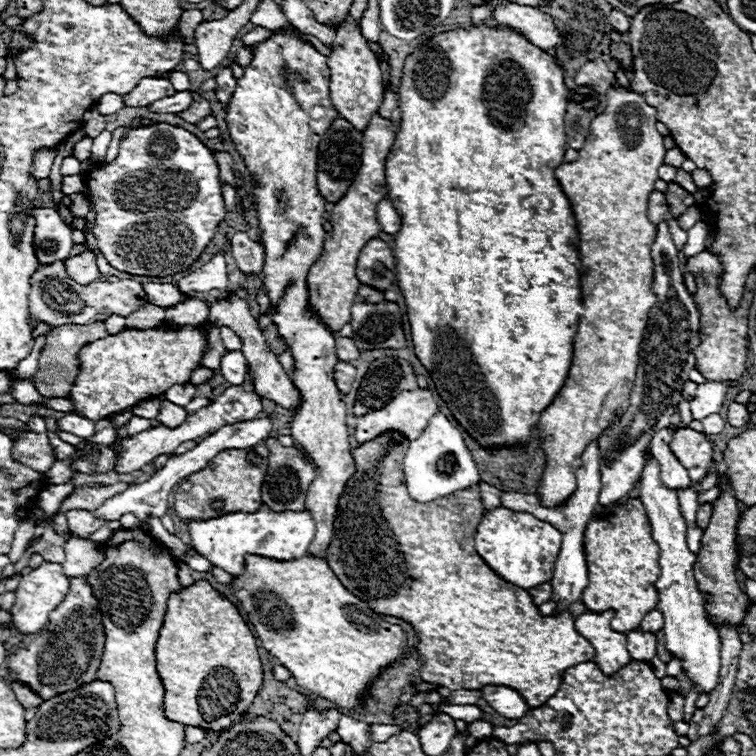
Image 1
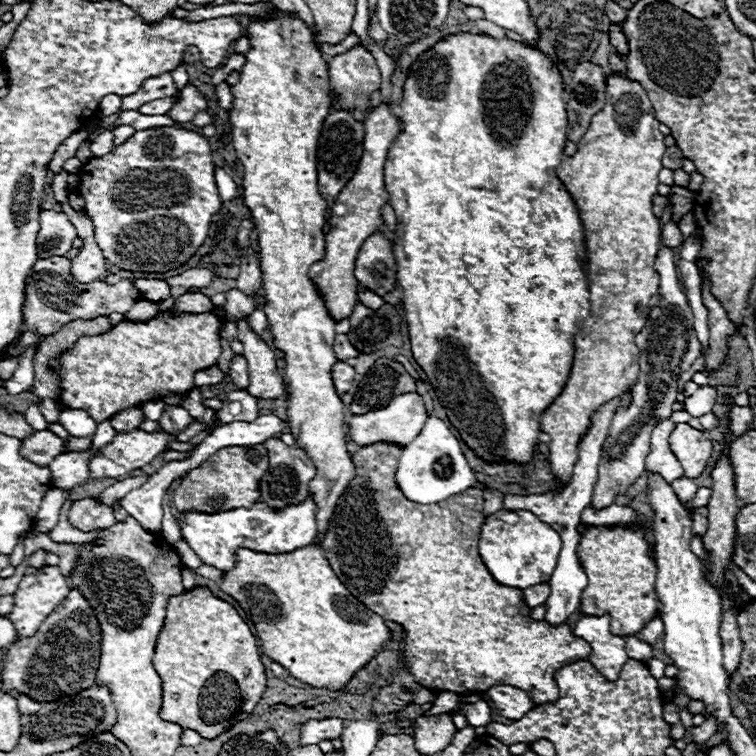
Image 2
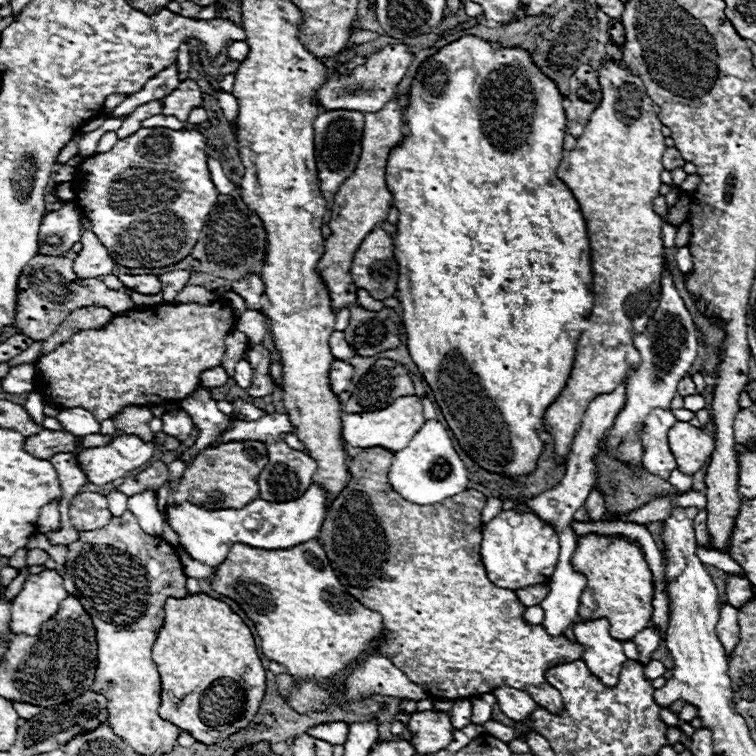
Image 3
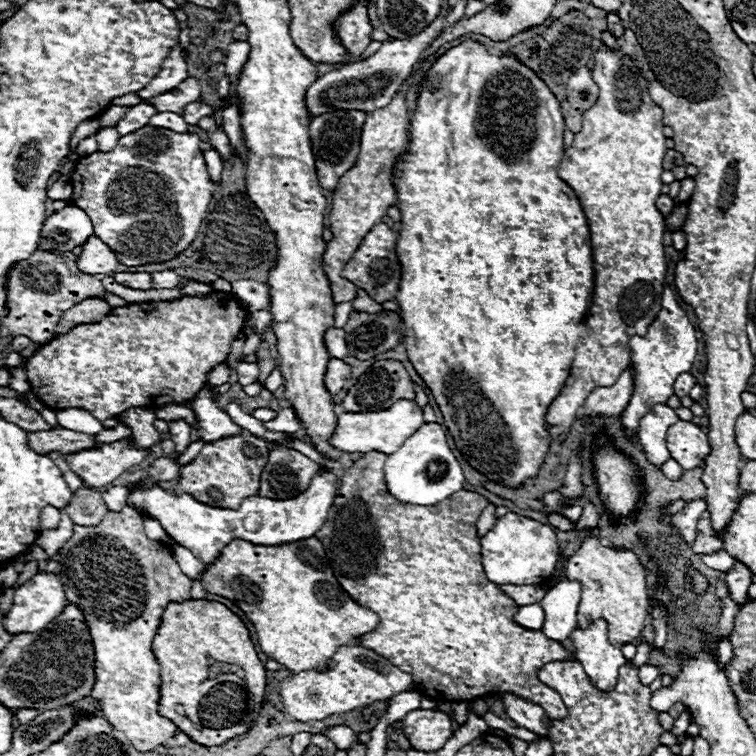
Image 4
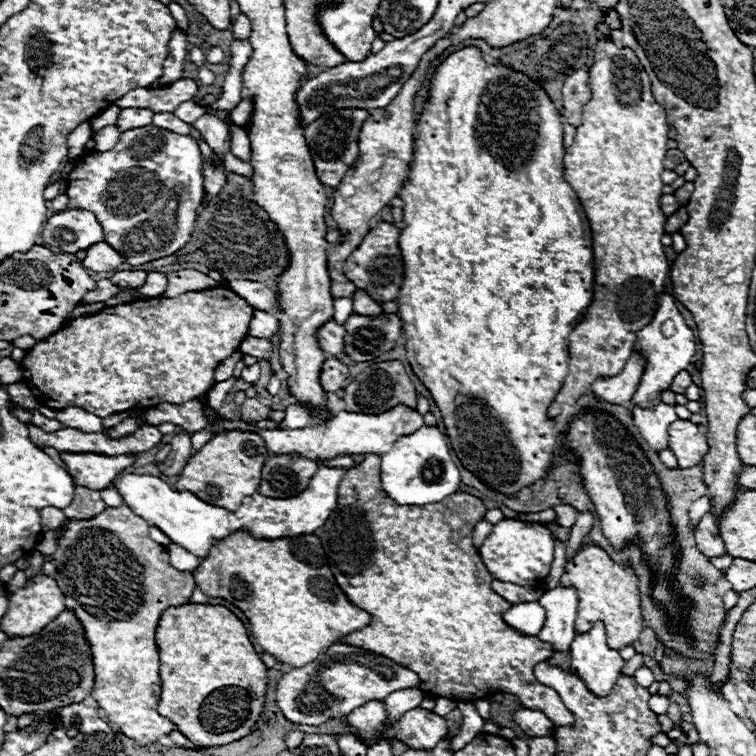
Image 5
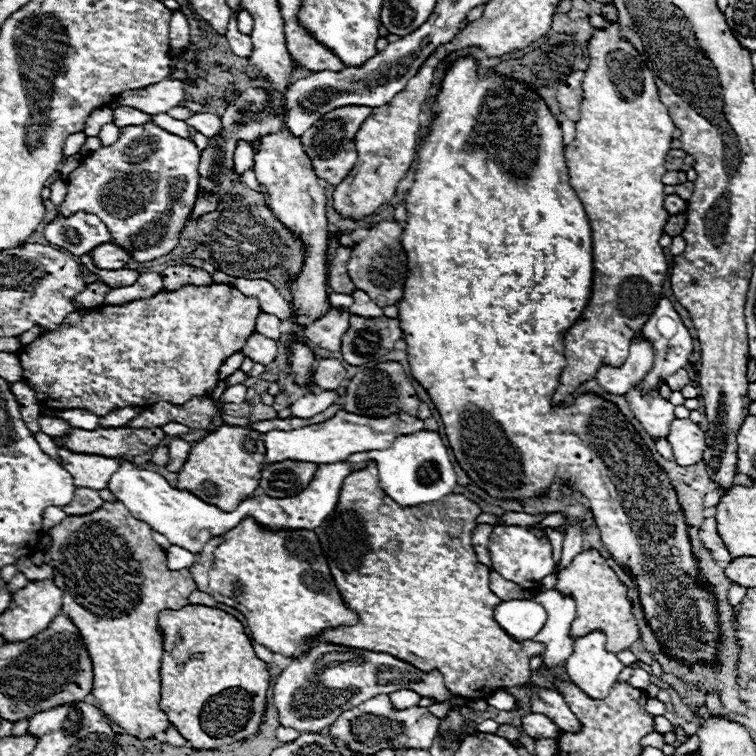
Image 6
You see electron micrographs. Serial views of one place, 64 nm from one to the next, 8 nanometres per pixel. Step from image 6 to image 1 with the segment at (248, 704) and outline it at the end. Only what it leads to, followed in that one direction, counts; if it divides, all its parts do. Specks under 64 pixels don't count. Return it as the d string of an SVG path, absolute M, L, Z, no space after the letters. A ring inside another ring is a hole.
M198 580L168 598L168 608L156 644L156 666L164 684L164 712L186 726L202 726L220 732L242 718L262 686L262 662L258 658L256 638L240 616L238 608L218 594L210 582Z

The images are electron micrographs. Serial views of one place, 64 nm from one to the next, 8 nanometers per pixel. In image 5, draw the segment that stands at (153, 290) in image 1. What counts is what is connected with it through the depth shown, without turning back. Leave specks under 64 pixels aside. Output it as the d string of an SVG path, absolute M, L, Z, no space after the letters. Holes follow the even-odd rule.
M122 270L122 272L116 272L110 280L120 288L138 288L146 282L146 276L148 276L148 272L144 272L144 270L138 270L138 272Z

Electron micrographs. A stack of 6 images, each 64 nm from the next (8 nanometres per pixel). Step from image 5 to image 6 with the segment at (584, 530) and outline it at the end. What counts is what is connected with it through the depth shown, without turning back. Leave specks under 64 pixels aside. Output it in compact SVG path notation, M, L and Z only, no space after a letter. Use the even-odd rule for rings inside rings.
M574 524L568 528L568 532L564 534L564 546L562 546L562 560L558 564L558 570L564 570L568 566L568 562L572 562L572 558L576 554L580 554L584 550L584 540L582 540L582 526Z

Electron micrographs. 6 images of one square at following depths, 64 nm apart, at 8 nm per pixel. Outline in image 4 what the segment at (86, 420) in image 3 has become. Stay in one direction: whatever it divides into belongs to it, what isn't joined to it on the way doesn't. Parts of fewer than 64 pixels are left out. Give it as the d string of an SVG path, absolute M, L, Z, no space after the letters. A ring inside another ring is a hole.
M64 408L64 410L56 410L56 418L58 424L66 430L78 430L84 434L98 434L102 430L102 422L96 420L90 412L82 410L82 408Z

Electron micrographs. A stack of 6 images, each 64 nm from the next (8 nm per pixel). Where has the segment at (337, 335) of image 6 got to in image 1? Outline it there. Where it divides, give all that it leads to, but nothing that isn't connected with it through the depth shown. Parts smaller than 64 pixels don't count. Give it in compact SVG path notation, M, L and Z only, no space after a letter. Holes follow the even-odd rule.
M340 336L340 338L336 338L336 356L342 362L352 362L352 360L360 358L360 350L356 348L352 338L342 338Z

